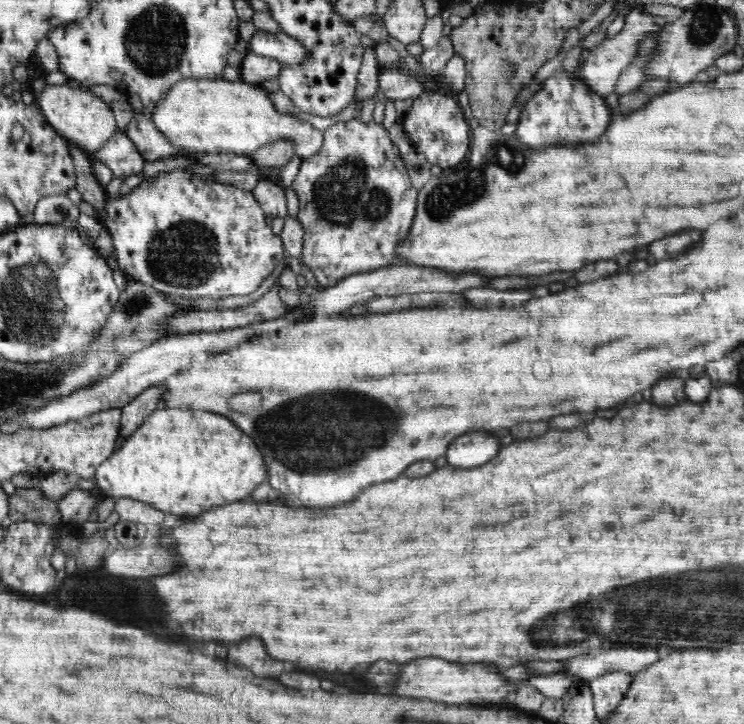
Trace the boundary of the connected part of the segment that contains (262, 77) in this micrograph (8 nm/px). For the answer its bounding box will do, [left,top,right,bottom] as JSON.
[241,51,283,85]

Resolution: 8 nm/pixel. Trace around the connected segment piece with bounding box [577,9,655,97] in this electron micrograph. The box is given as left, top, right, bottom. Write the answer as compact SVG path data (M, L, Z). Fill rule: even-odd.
M631 9L619 33L613 36L613 38L603 39L595 48L588 50L577 71L580 82L583 82L583 85L587 86L591 93L600 94L602 97L606 97L614 92L619 75L635 58L636 44L654 27L654 15L646 14L639 9Z

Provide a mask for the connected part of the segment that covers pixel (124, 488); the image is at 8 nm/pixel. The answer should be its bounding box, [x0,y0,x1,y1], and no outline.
[94,410,266,517]

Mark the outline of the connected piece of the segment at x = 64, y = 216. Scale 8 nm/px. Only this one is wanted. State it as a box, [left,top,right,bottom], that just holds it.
[33,195,78,223]

